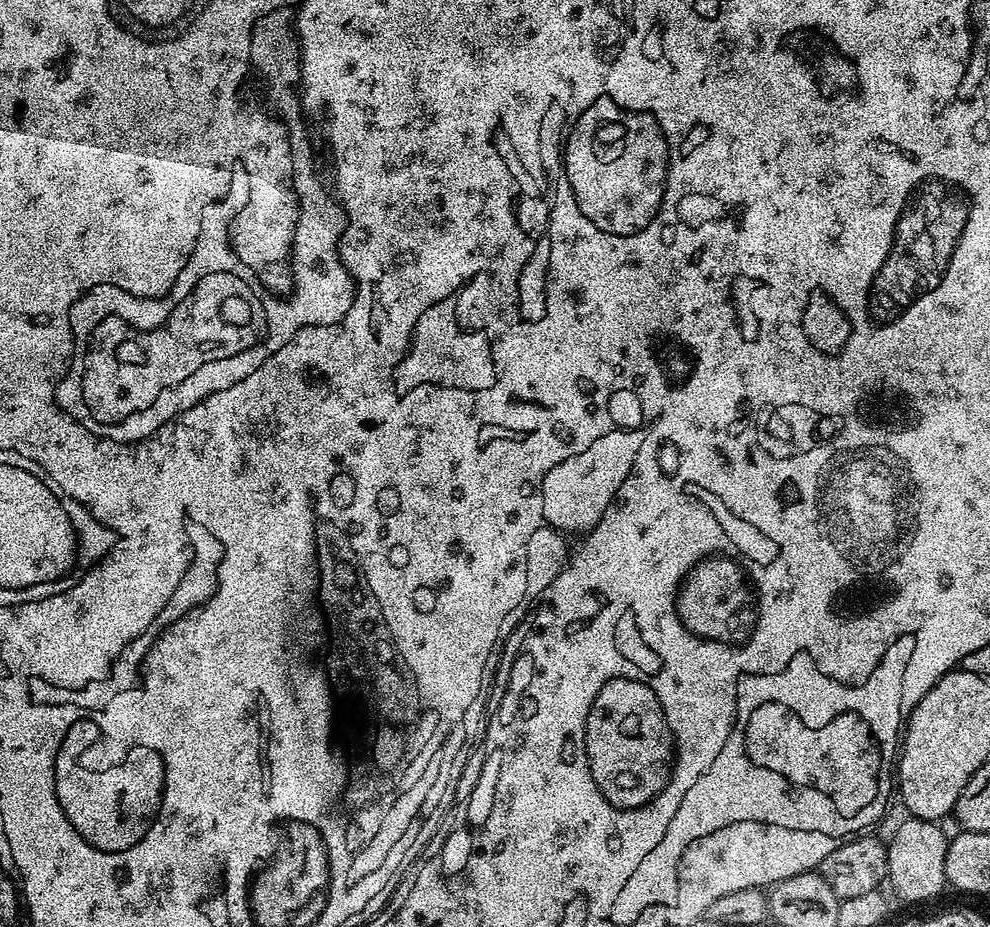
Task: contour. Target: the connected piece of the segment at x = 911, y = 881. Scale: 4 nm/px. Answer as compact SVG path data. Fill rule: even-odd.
M904 818L896 828L888 845L888 878L896 896L908 904L919 900L932 900L943 888L946 888L946 854L948 853L946 834L942 834L935 820L917 820Z

